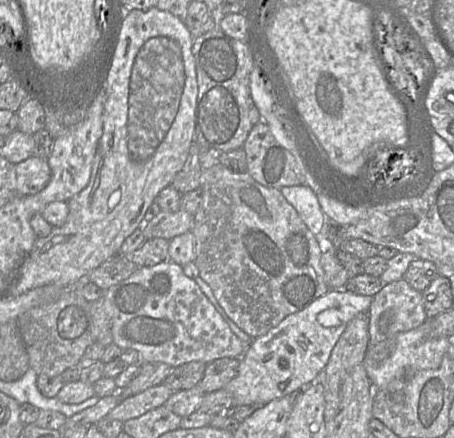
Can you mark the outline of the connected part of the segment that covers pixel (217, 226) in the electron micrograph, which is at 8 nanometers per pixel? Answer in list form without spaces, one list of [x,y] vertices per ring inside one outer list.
[[[220,163],[202,170],[200,174],[200,188],[202,191],[202,202],[194,215],[193,228],[191,230],[195,238],[194,263],[199,270],[199,277],[209,285],[214,297],[227,317],[246,334],[252,338],[266,334],[286,316],[305,309],[330,290],[325,282],[324,270],[321,265],[322,252],[317,238],[308,229],[295,208],[287,202],[279,189],[265,187],[254,180],[248,172],[235,173]]]

